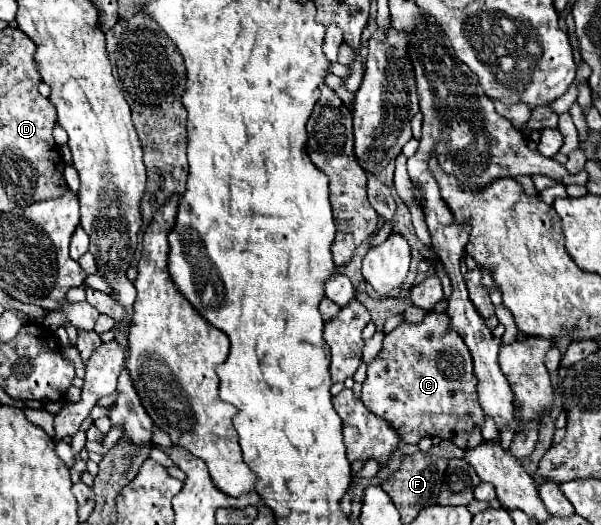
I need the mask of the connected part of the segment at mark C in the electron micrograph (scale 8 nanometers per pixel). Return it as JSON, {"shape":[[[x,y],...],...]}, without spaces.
{"shape":[[[427,313],[417,325],[399,323],[389,335],[385,335],[381,353],[367,365],[361,401],[369,411],[389,421],[405,443],[419,443],[423,437],[441,437],[453,441],[461,449],[469,449],[483,441],[481,427],[485,423],[485,415],[477,401],[473,359],[461,335],[449,327],[449,317],[445,313]]]}

